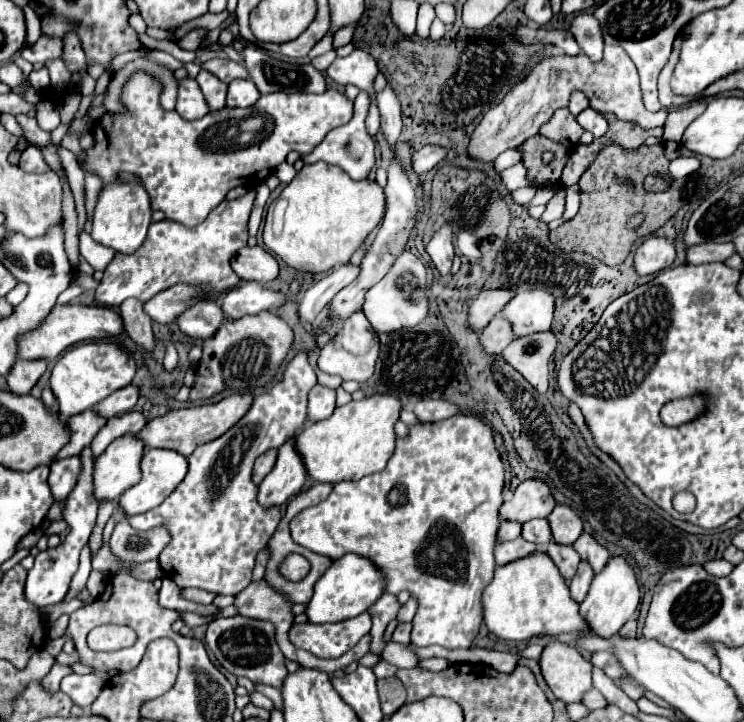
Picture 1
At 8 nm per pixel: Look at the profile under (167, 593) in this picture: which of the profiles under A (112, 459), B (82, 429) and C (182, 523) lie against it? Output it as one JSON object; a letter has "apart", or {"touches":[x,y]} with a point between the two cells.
{"A":"apart","B":"apart","C":{"touches":[173,581]}}

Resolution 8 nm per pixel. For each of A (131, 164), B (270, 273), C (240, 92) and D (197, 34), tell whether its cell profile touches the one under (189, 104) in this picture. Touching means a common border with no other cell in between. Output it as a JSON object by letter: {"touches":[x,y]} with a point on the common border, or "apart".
{"A":{"touches":[190,119]},"B":"apart","C":"apart","D":"apart"}

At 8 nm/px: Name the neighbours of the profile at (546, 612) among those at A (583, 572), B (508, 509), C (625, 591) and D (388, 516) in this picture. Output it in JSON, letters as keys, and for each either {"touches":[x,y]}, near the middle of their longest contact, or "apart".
{"A":{"touches":[571,596]},"B":"apart","C":{"touches":[584,621]},"D":{"touches":[482,593]}}

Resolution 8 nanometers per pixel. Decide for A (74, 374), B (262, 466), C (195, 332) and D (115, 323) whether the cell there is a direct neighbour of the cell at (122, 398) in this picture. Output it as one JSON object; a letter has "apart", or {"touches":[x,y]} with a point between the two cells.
{"A":{"touches":[111,393]},"B":"apart","C":"apart","D":"apart"}

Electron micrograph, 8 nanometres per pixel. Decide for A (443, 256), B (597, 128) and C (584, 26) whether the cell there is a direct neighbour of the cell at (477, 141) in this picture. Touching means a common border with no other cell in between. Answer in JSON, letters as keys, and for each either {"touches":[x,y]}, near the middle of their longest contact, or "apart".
{"A":"apart","B":{"touches":[578,123]},"C":{"touches":[591,59]}}

